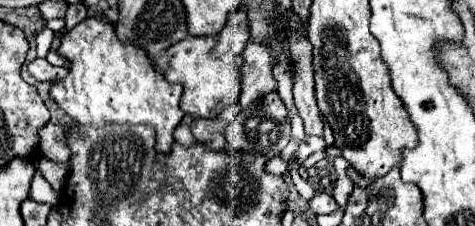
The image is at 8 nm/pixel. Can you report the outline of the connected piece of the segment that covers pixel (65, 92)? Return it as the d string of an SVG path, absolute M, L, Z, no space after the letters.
M89 17L61 37L59 53L71 61L71 71L59 83L53 83L51 97L71 119L71 137L81 135L79 127L147 123L155 129L155 149L159 153L171 151L173 131L185 115L179 107L183 87L165 81L163 75L153 69L151 59L141 49L121 43L111 23Z

